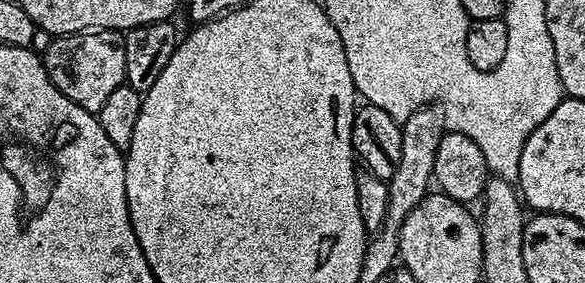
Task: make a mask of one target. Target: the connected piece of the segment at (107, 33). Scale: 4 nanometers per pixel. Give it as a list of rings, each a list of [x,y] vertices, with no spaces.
[[[93,30],[57,36],[43,52],[42,59],[50,82],[54,82],[54,86],[58,86],[58,90],[62,90],[70,102],[93,114],[100,113],[110,93],[126,82],[124,37],[116,30]]]

